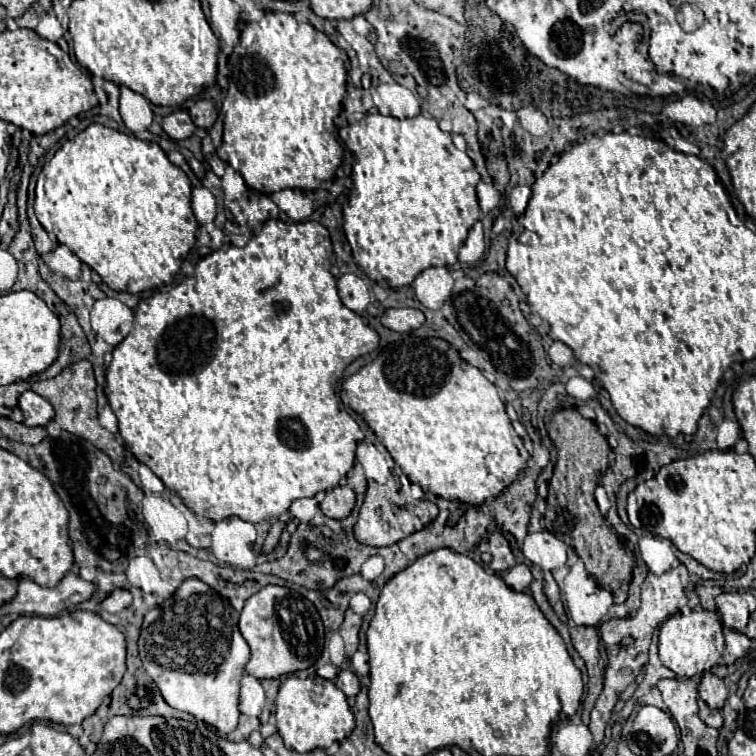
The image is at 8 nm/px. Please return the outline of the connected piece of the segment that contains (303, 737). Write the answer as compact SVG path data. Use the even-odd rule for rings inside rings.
M294 674L289 675L282 682L276 698L276 722L284 746L296 752L310 752L314 748L328 748L350 736L356 724L344 692L338 690L334 682L320 676L298 678Z

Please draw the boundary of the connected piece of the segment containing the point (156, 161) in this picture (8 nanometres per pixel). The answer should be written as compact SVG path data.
M90 124L86 130L82 130L78 136L74 136L72 140L64 142L62 148L54 154L54 158L44 166L42 174L40 174L40 182L38 182L38 192L36 192L36 202L34 202L34 210L36 210L36 216L40 220L40 224L44 226L46 232L54 234L56 240L64 246L68 246L70 250L74 250L74 254L84 262L88 264L94 272L100 274L102 282L112 288L112 290L118 290L118 292L130 292L130 294L138 294L138 292L144 292L144 290L152 290L152 288L162 288L162 286L168 286L172 284L174 276L178 274L184 258L188 256L190 248L196 244L196 230L200 228L194 212L192 212L192 206L190 206L190 192L192 192L192 186L190 186L190 180L188 176L178 168L174 166L168 156L164 154L164 150L156 144L156 142L146 142L146 140L138 140L134 136L128 136L128 134L122 134L118 130L112 130L112 128L106 128L102 124Z

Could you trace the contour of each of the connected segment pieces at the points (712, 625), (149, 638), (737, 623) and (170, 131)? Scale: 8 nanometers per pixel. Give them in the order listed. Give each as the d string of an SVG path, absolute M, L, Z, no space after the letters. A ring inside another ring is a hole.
M700 606L694 608L690 614L676 614L668 618L660 626L660 660L666 668L670 668L680 678L692 678L696 674L702 674L710 670L716 664L722 664L722 650L724 650L724 636L722 636L722 624L716 612L702 610Z
M188 578L176 594L144 616L140 640L140 658L148 676L156 682L162 698L176 710L214 726L228 734L238 726L238 694L244 666L250 660L250 648L238 630L234 608L196 578Z
M724 592L716 596L716 608L718 612L722 612L724 624L736 632L742 632L746 628L752 613L744 598L747 592Z
M174 110L172 114L164 116L162 128L164 128L164 132L166 132L172 140L190 138L190 136L196 132L196 126L194 126L194 122L190 120L190 116L188 116L186 110Z

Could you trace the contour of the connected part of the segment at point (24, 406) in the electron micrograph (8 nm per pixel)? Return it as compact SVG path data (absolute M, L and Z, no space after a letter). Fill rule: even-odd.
M26 390L20 396L18 408L24 414L26 426L46 426L54 418L54 408L50 406L50 402L46 402L46 398L42 398L40 394L34 394L32 390Z

